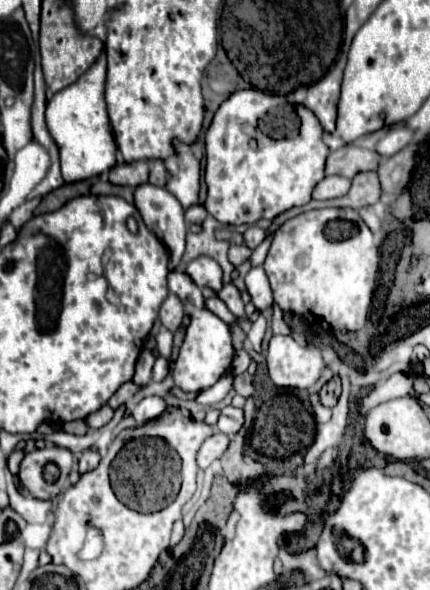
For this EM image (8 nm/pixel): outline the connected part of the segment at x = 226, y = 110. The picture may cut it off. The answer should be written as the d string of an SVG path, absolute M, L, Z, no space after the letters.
M255 88L237 90L233 92L215 112L213 122L205 136L205 152L207 152L207 166L205 166L205 182L207 182L207 200L205 208L207 212L219 220L221 224L255 224L261 218L273 220L277 214L293 208L303 206L311 200L311 192L317 186L319 180L323 180L325 170L325 158L329 154L329 148L325 146L323 130L307 108L297 108L297 114L301 118L301 130L295 138L281 138L273 140L265 136L259 130L259 120L275 106L275 96L265 94Z

